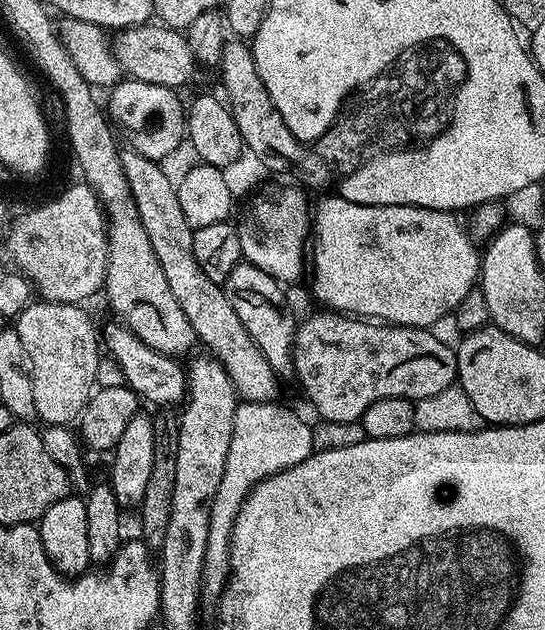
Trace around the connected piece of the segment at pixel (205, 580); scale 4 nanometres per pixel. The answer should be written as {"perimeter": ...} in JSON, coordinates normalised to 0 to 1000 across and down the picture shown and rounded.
{"perimeter":[[[444,635],[431,652],[424,710],[417,716],[417,741],[409,741],[409,760],[402,760],[402,779],[394,779],[394,798],[387,798],[387,837],[380,843],[380,881],[372,887],[369,914],[371,975],[396,975],[413,927],[420,924],[420,857],[431,837],[431,824],[442,800],[464,775],[521,744],[556,735],[578,717],[574,675],[560,670],[545,656],[521,649],[514,640],[457,638]]]}

